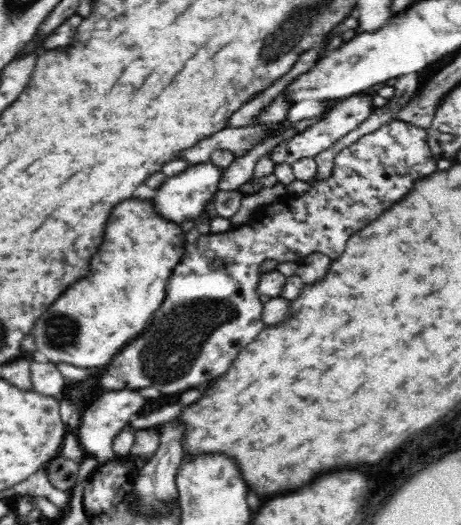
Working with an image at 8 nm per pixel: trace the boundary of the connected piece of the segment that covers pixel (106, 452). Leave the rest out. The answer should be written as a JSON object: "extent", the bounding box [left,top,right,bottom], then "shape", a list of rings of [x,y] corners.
{"extent":[79,389,148,464],"shape":[[[123,389],[102,394],[80,419],[79,445],[84,452],[95,457],[99,464],[115,459],[117,455],[112,447],[113,439],[135,417],[135,414],[146,406],[148,400],[139,393],[139,389]]]}

